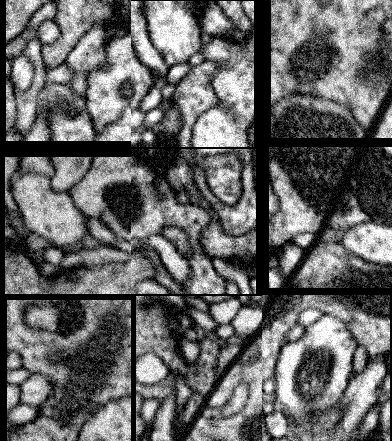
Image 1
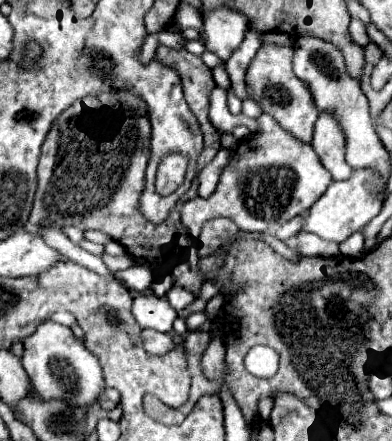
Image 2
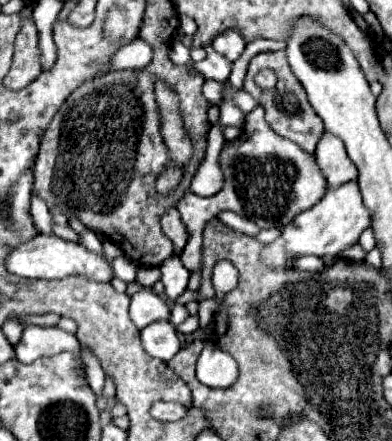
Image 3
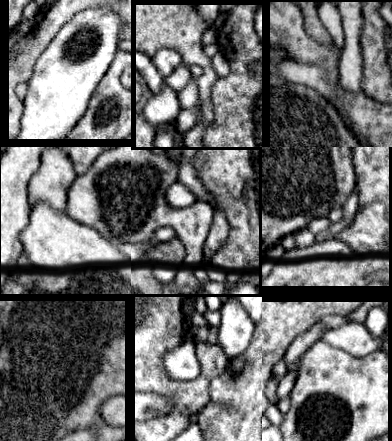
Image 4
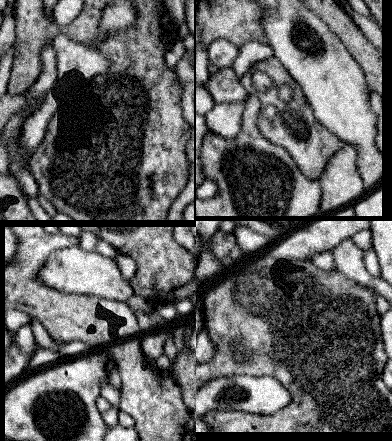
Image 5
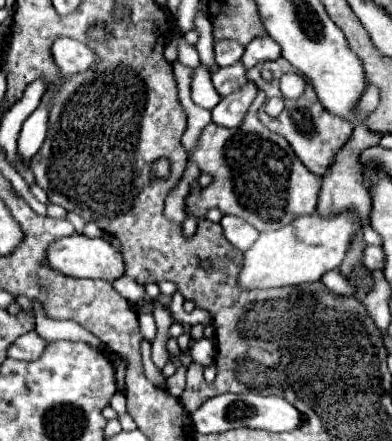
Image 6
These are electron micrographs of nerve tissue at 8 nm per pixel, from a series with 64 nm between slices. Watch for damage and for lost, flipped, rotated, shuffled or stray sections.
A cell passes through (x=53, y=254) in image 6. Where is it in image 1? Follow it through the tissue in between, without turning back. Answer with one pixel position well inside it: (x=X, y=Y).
(x=382, y=244)

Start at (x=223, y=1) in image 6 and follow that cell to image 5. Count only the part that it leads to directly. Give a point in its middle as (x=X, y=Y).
(x=225, y=11)

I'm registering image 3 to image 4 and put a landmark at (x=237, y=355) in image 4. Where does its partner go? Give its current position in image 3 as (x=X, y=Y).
(x=159, y=363)

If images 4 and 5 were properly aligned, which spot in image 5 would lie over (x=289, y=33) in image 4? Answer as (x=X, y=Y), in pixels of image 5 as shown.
(x=110, y=25)

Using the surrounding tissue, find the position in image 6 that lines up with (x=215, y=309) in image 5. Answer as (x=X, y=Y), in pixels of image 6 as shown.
(x=226, y=336)

